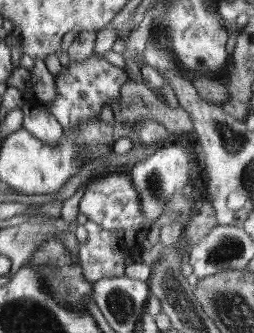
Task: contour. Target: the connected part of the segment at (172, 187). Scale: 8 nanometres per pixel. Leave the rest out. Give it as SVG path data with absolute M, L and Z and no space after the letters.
M174 142L168 145L158 147L149 158L136 163L130 172L133 187L138 191L140 199L140 211L147 221L155 222L166 210L164 207L168 204L173 195L181 189L185 189L191 178L189 168L189 155L181 146Z

